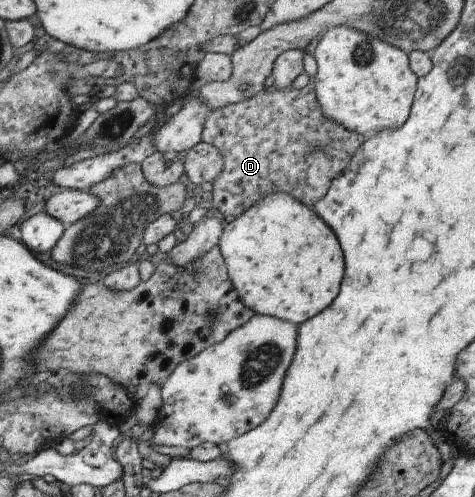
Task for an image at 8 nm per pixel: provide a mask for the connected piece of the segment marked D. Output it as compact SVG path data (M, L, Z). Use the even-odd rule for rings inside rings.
M311 79L305 86L299 89L294 90L291 86L282 89L274 89L272 92L261 89L257 95L251 96L249 99L214 108L205 117L200 137L201 141L204 143L213 145L222 156L222 171L212 180L212 191L208 196L210 196L212 206L223 214L225 218L237 218L240 214L243 214L244 210L247 210L252 204L255 204L257 199L261 199L265 195L271 193L285 193L291 195L291 198L303 203L305 206L311 207L316 200L319 200L319 198L327 192L331 180L341 173L343 169L347 168L347 164L353 162L355 150L363 142L361 135L345 131L342 127L339 127L322 117L319 105L316 104L315 100L314 79Z

